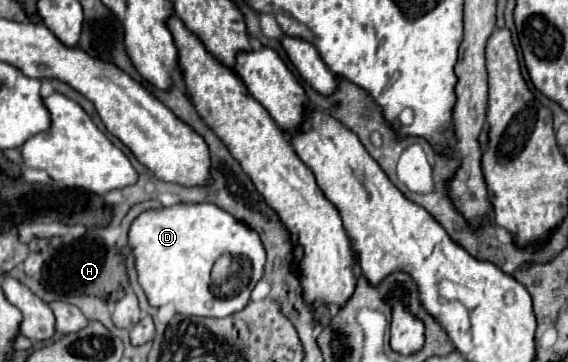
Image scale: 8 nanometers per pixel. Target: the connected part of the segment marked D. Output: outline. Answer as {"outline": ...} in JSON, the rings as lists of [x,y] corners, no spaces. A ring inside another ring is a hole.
{"outline":[[[178,203],[172,207],[146,209],[132,221],[128,245],[132,247],[138,283],[144,289],[148,303],[154,307],[170,303],[180,315],[228,317],[244,309],[250,291],[262,279],[266,263],[266,253],[258,233],[214,203]],[[222,253],[232,257],[242,255],[238,293],[228,297],[218,293],[216,287],[212,289],[212,267]]]}

